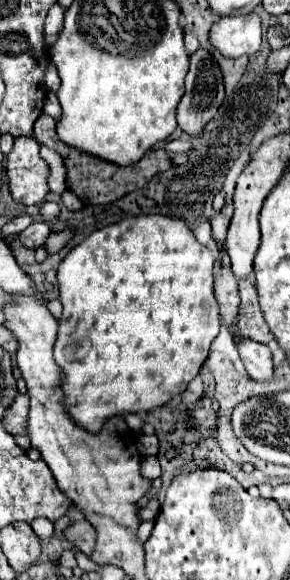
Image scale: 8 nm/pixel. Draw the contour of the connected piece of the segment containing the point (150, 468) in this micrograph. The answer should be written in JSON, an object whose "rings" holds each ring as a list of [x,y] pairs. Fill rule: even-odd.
{"rings":[[[146,456],[141,463],[141,474],[143,477],[153,480],[162,474],[160,464],[155,456]]]}

